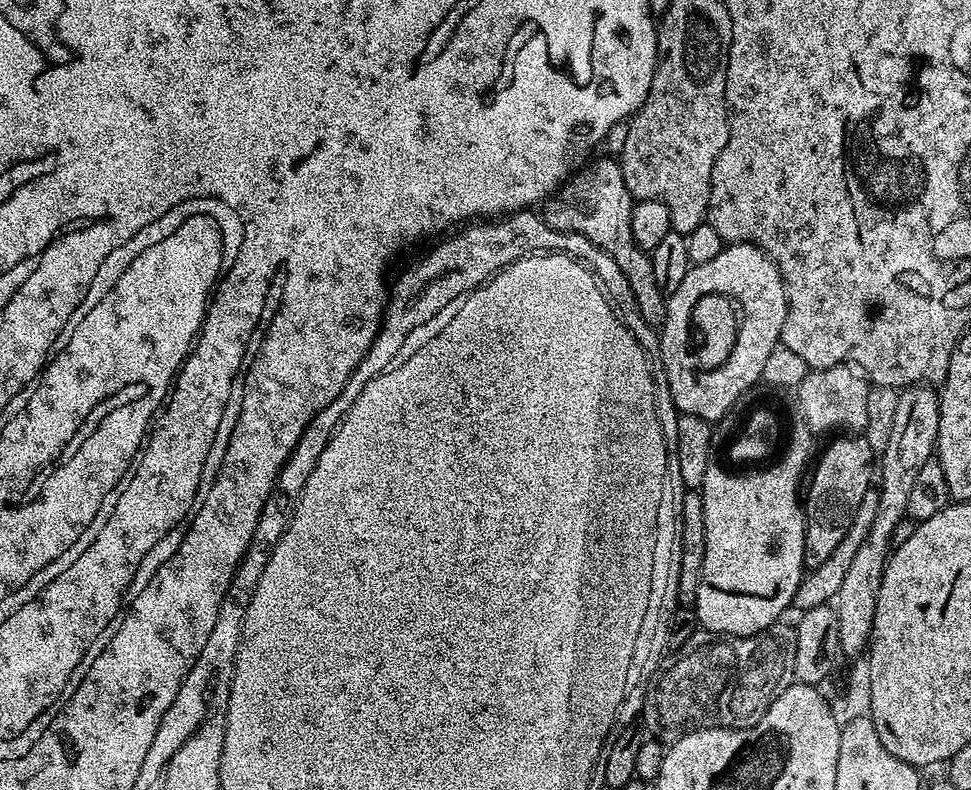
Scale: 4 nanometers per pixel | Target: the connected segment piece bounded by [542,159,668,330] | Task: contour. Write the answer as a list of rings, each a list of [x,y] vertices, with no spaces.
[[[615,159],[595,160],[585,163],[543,201],[544,224],[555,232],[582,234],[590,238],[594,246],[606,250],[606,254],[610,254],[610,258],[618,262],[622,274],[626,274],[626,282],[630,282],[630,290],[634,290],[636,309],[642,314],[642,318],[646,318],[649,326],[659,330],[666,318],[668,302],[665,292],[658,286],[658,282],[654,282],[651,255],[638,247],[634,236],[630,234],[630,214],[634,203],[632,195],[630,190],[626,190],[622,170]]]

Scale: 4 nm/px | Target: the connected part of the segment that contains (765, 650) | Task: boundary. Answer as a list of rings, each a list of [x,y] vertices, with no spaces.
[[[777,622],[770,625],[766,630],[762,630],[753,636],[721,636],[714,638],[713,633],[697,630],[692,637],[685,642],[675,654],[668,654],[663,657],[660,665],[654,670],[645,688],[644,707],[642,711],[643,727],[649,728],[651,735],[661,742],[671,742],[680,736],[685,736],[687,732],[695,732],[697,728],[752,728],[770,710],[774,698],[782,694],[792,683],[796,671],[794,662],[796,661],[796,630],[791,623]]]

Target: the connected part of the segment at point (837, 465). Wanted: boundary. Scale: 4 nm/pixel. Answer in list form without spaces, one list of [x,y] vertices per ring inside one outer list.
[[[844,434],[841,440],[828,444],[824,453],[817,455],[811,469],[812,481],[807,481],[806,495],[802,500],[804,509],[804,566],[811,570],[822,566],[834,550],[838,550],[838,542],[846,538],[846,530],[854,522],[854,514],[858,514],[858,506],[862,506],[862,498],[874,484],[874,453],[867,435]]]

